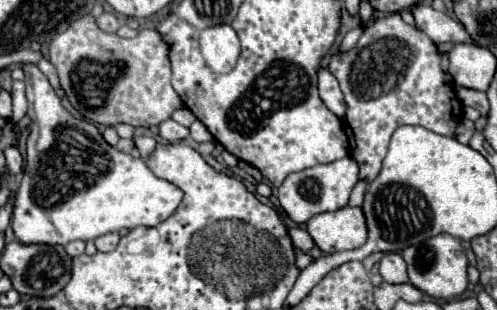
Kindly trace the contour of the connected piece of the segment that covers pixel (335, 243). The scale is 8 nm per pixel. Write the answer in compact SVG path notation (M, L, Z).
M341 207L333 213L319 213L307 221L307 231L325 253L357 249L367 241L367 225L361 207Z

